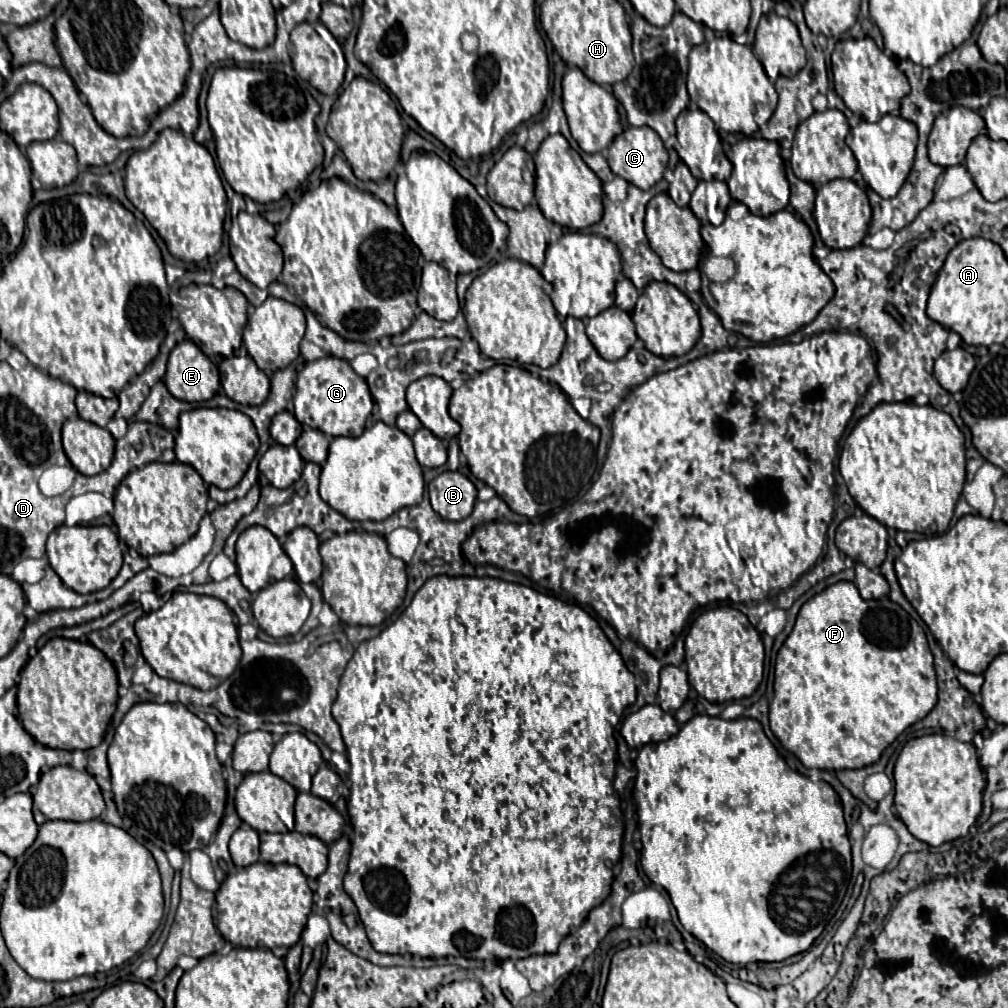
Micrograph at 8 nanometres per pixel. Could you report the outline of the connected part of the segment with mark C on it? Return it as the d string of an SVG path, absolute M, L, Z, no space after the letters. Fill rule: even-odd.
M630 127L622 135L618 135L610 145L608 165L614 175L620 175L628 183L636 185L638 189L650 189L658 183L668 165L668 151L662 145L662 139L650 127Z

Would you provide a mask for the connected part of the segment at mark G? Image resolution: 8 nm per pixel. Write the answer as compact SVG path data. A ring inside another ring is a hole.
M322 357L318 361L306 363L298 373L296 395L294 395L294 415L300 423L318 429L330 437L356 437L362 435L366 427L366 417L372 413L372 395L362 377L358 377L348 361L338 357Z

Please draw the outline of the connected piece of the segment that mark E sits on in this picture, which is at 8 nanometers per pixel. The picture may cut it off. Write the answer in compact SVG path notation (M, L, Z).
M184 339L168 357L164 383L180 401L208 401L220 389L220 373L196 343Z

